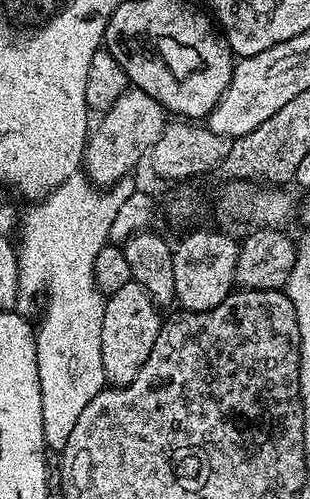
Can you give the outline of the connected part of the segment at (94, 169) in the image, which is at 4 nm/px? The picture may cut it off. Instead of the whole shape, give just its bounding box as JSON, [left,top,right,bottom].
[83,89,167,185]

